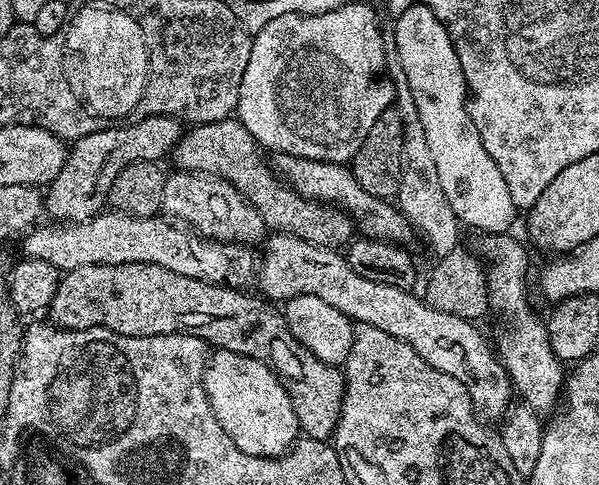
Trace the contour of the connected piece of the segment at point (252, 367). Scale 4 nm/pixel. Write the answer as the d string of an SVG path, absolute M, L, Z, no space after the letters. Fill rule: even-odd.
M217 349L210 356L208 365L203 370L205 390L209 396L209 407L219 419L223 431L247 455L256 457L284 457L299 440L299 426L293 400L285 390L285 381L273 372L264 361L257 361L247 355L232 353L226 349Z

